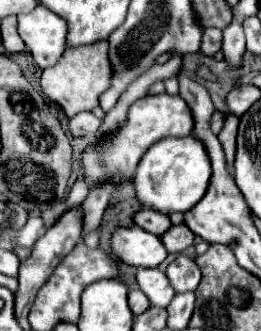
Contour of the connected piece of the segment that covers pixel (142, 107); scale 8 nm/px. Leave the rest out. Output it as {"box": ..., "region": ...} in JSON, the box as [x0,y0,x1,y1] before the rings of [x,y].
{"box":[78,93,194,187],"region":[[[168,93],[146,95],[130,105],[128,117],[120,127],[116,127],[112,133],[104,135],[96,145],[80,153],[78,163],[82,169],[82,177],[90,187],[96,187],[100,183],[112,183],[112,185],[128,183],[134,177],[140,157],[148,151],[150,145],[154,145],[164,137],[186,137],[192,133],[192,125],[194,125],[192,113],[180,95],[176,97]]]}

